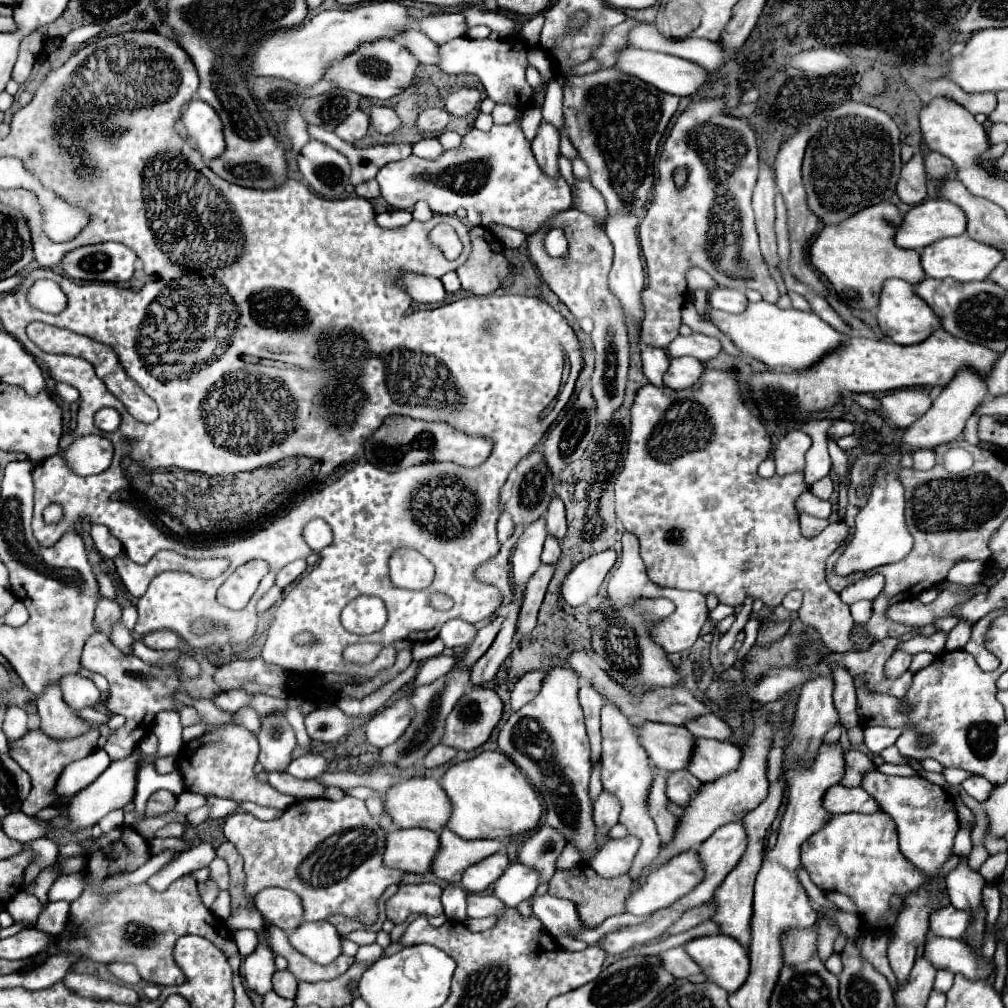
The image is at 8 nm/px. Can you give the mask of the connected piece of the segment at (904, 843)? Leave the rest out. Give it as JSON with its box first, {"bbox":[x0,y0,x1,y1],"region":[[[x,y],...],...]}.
{"bbox":[861,769,959,911],"region":[[[877,769],[863,777],[861,787],[879,803],[879,809],[885,811],[897,825],[901,853],[913,865],[917,865],[917,869],[923,875],[927,875],[925,891],[929,893],[929,899],[935,901],[935,907],[931,911],[951,905],[945,877],[941,877],[941,867],[953,857],[953,839],[959,829],[959,817],[953,799],[945,793],[945,789],[929,783],[919,775],[889,777],[879,773]]]}

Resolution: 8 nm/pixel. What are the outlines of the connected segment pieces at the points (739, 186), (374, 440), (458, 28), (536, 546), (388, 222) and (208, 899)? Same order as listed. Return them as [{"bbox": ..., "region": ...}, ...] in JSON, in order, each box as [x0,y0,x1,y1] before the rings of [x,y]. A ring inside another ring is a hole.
[{"bbox":[639,97,779,349],"region":[[[705,97],[693,101],[675,121],[659,157],[659,179],[653,187],[649,209],[639,225],[639,239],[641,249],[647,261],[647,287],[643,289],[643,305],[645,305],[645,319],[641,341],[645,345],[655,345],[665,349],[677,335],[681,325],[679,309],[685,303],[687,295],[687,271],[693,267],[701,267],[707,271],[721,287],[733,287],[739,291],[755,289],[763,295],[765,301],[775,303],[779,299],[779,291],[775,281],[769,275],[767,263],[757,251],[757,231],[755,231],[755,217],[751,209],[751,195],[753,185],[757,183],[757,137],[745,119],[733,117],[727,113],[723,99]],[[687,167],[689,179],[687,187],[679,191],[673,183],[673,169]]]},{"bbox":[365,417,493,473],"region":[[[389,417],[377,429],[377,433],[365,443],[365,455],[371,463],[375,463],[377,467],[389,473],[395,473],[413,465],[421,465],[421,463],[435,463],[435,461],[451,461],[455,465],[473,469],[489,457],[491,447],[493,443],[489,439],[469,437],[445,423],[427,423],[427,421],[415,421],[409,417]]]},{"bbox":[417,11,467,45],"region":[[[461,11],[421,17],[417,25],[419,25],[419,31],[429,35],[439,45],[445,41],[451,41],[455,37],[465,37],[465,33],[467,33],[467,21]]]},{"bbox":[511,519,547,595],"region":[[[537,519],[529,527],[525,527],[523,535],[517,541],[517,547],[511,557],[511,575],[513,575],[513,585],[525,595],[525,585],[529,577],[539,569],[541,565],[541,551],[543,551],[543,541],[547,537],[545,529],[545,519]]]},{"bbox":[377,211,411,229],"region":[[[385,211],[381,215],[377,215],[377,225],[385,227],[385,229],[397,229],[397,227],[403,227],[411,221],[411,213],[409,211]]]},{"bbox":[197,879,219,908],"region":[[[207,879],[205,883],[197,883],[199,887],[199,895],[201,895],[201,899],[203,899],[203,903],[205,903],[205,906],[207,908],[211,907],[213,905],[213,902],[215,899],[217,899],[217,895],[219,895],[219,887],[217,887],[217,883],[213,881],[213,879]]]}]

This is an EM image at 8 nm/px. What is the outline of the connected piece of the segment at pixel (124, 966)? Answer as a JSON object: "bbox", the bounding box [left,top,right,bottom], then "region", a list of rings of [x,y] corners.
{"bbox":[107,963,141,985],"region":[[[109,963],[107,969],[109,969],[117,979],[121,979],[121,981],[127,983],[127,985],[135,985],[135,983],[141,981],[137,969],[135,969],[133,965],[129,965],[129,963]]]}

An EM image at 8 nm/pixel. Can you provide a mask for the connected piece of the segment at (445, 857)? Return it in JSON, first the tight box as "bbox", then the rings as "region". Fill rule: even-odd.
{"bbox":[431,829,505,883],"region":[[[451,829],[441,831],[441,849],[435,857],[435,863],[431,871],[449,883],[459,883],[465,869],[483,861],[485,857],[499,853],[505,849],[503,841],[489,841],[489,839],[477,839],[477,841],[465,841],[457,837]]]}

